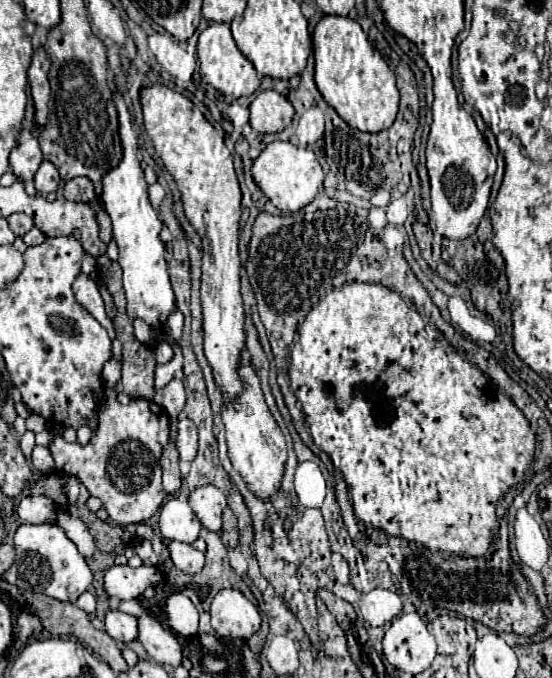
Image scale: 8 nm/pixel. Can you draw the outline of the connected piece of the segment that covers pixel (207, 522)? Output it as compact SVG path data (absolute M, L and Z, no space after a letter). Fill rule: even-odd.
M202 485L194 491L190 491L188 495L188 503L194 509L194 513L198 515L200 523L210 529L220 533L220 525L222 525L222 509L228 505L226 503L226 495L214 487L214 485Z

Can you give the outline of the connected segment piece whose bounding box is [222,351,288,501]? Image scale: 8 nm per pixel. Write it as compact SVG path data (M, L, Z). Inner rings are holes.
M244 351L242 355L242 367L240 377L244 379L244 395L232 403L232 407L222 409L222 421L226 427L226 443L228 443L228 457L234 465L234 469L240 473L248 489L262 501L272 499L282 485L284 477L284 465L288 459L286 441L276 425L274 417L270 415L264 395L260 391L260 379L256 377L254 369L250 367L250 353Z

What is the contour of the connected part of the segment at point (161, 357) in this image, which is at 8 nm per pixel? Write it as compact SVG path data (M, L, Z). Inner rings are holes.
M160 343L156 347L156 361L158 361L158 365L164 365L164 363L172 361L172 357L174 357L174 351L172 351L170 343Z

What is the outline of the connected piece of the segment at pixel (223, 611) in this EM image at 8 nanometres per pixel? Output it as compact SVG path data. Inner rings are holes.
M222 591L212 601L212 627L222 639L250 639L262 625L258 609L244 595Z

